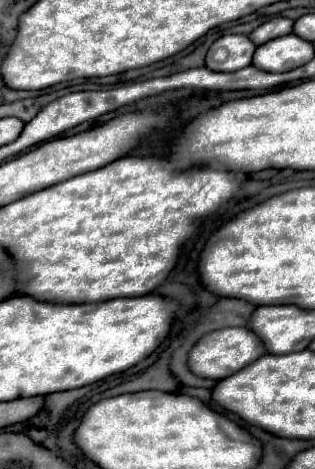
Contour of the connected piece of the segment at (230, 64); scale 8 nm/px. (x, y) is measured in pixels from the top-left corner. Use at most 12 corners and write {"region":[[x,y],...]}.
{"region":[[222,35],[210,45],[206,67],[244,69],[254,43],[246,35]]}

